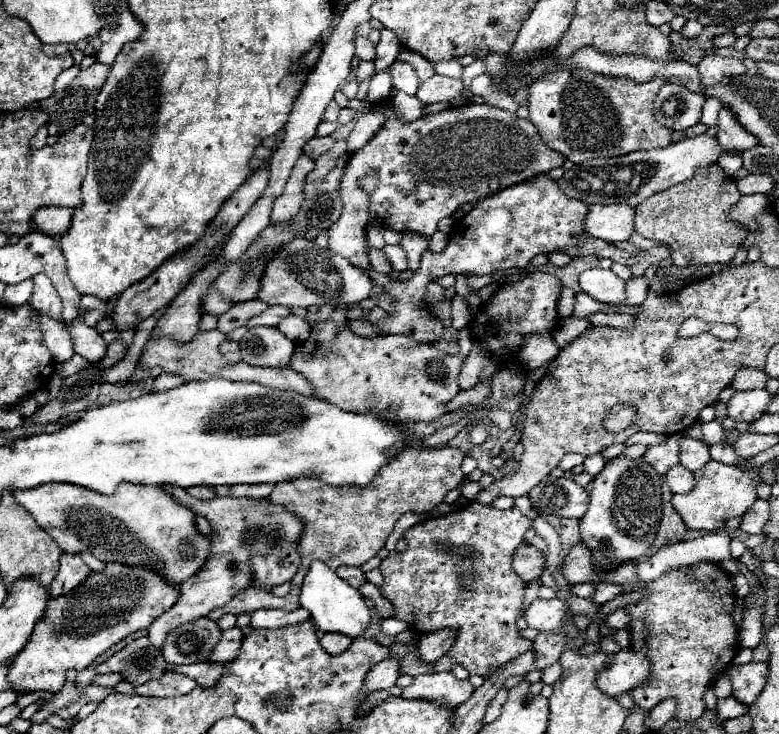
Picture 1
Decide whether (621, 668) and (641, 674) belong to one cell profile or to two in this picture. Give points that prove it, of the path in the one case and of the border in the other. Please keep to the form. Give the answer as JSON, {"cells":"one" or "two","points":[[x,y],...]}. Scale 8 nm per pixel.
{"cells":"one","points":[[632,666]]}

